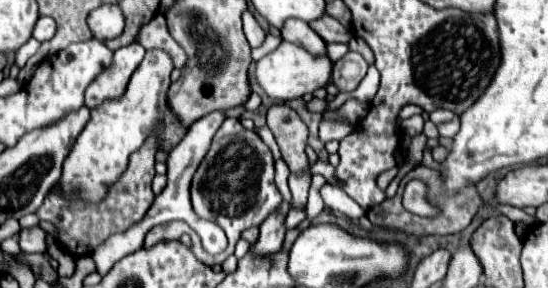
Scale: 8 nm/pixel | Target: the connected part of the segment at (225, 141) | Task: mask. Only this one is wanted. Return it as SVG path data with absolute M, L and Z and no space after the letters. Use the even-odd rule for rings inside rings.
M225 119L213 137L211 149L207 151L207 155L203 157L203 161L199 163L193 175L191 203L193 203L193 211L199 217L215 221L227 233L229 249L225 249L221 255L215 257L205 255L205 251L201 251L201 243L197 235L185 223L169 223L169 225L155 227L153 231L147 233L143 247L153 247L163 241L179 241L181 235L187 233L191 237L191 251L203 265L207 267L221 265L229 255L233 255L235 243L241 237L241 233L253 225L261 225L267 219L267 215L279 207L279 201L281 195L273 181L273 157L269 147L261 141L261 137L255 131L245 129L239 123L239 119ZM269 197L273 197L273 203L263 205Z

